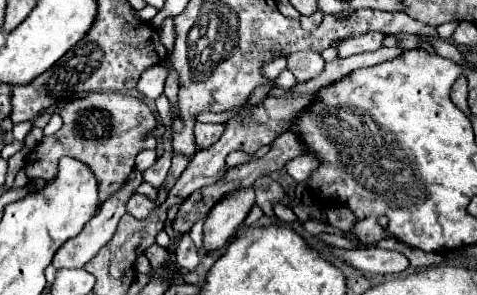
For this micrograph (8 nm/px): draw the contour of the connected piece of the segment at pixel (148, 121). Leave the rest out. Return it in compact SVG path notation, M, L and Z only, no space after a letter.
M86 93L66 103L60 111L60 117L64 121L60 131L50 137L44 137L30 153L24 167L26 177L28 181L44 179L46 183L50 183L58 173L56 167L60 157L74 157L88 165L88 169L96 177L100 197L98 205L102 205L102 201L106 201L110 193L116 193L116 189L122 189L122 185L128 181L128 175L134 171L134 159L138 151L156 147L156 139L152 135L146 137L148 131L154 131L154 115L148 105L134 95Z

